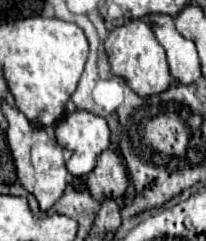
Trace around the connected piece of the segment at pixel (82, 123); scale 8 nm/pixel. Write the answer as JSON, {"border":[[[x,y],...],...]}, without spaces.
{"border":[[[69,111],[67,119],[55,127],[55,137],[61,147],[73,151],[67,171],[75,177],[87,175],[97,157],[109,147],[107,121],[87,111]]]}

